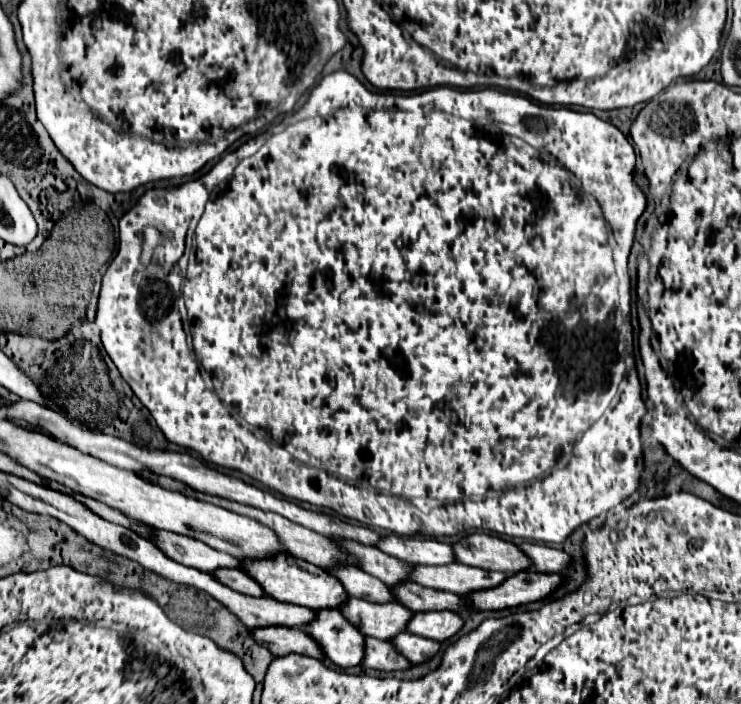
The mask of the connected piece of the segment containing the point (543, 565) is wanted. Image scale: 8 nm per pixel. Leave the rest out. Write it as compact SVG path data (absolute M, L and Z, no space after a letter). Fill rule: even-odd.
M524 542L520 544L520 550L530 558L534 572L546 572L546 574L560 572L570 562L570 556L566 552L550 548L546 544Z

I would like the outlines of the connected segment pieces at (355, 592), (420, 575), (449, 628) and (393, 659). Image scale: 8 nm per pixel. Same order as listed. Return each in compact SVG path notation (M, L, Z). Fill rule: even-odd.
M344 568L344 572L332 572L332 576L336 576L344 584L344 590L348 592L348 596L364 598L370 602L394 600L386 584L382 584L378 578L366 574L360 568Z
M458 562L444 564L444 566L418 564L416 568L412 568L412 582L418 582L434 590L452 592L458 596L464 596L474 590L494 588L502 584L504 578L506 578L504 572L484 572L482 568L472 568Z
M436 610L436 612L416 612L412 614L412 624L408 624L408 632L430 638L430 640L446 640L454 636L462 628L464 620L460 614L452 610Z
M366 638L366 652L362 666L374 668L374 670L386 670L386 672L396 672L396 670L406 670L410 668L410 662L396 652L392 644L386 640L376 640L376 638Z

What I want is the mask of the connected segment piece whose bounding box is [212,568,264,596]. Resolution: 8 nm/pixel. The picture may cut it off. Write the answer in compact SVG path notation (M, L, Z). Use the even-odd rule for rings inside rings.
M216 568L212 570L212 576L222 582L224 586L248 594L248 596L264 596L264 590L258 586L258 582L254 578L250 578L246 572L236 570L236 568Z

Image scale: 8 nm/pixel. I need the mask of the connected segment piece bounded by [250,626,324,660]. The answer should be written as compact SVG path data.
M272 626L272 628L252 628L250 632L252 632L252 638L258 644L264 644L264 648L268 648L274 656L296 652L296 654L314 656L320 660L324 658L320 646L308 634L304 634L302 628Z

